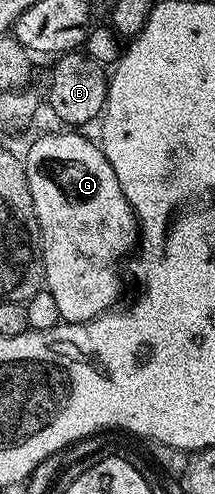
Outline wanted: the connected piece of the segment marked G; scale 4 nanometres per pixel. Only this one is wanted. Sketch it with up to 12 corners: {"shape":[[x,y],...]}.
{"shape":[[99,144],[22,160],[61,322],[120,297],[138,222]]}

